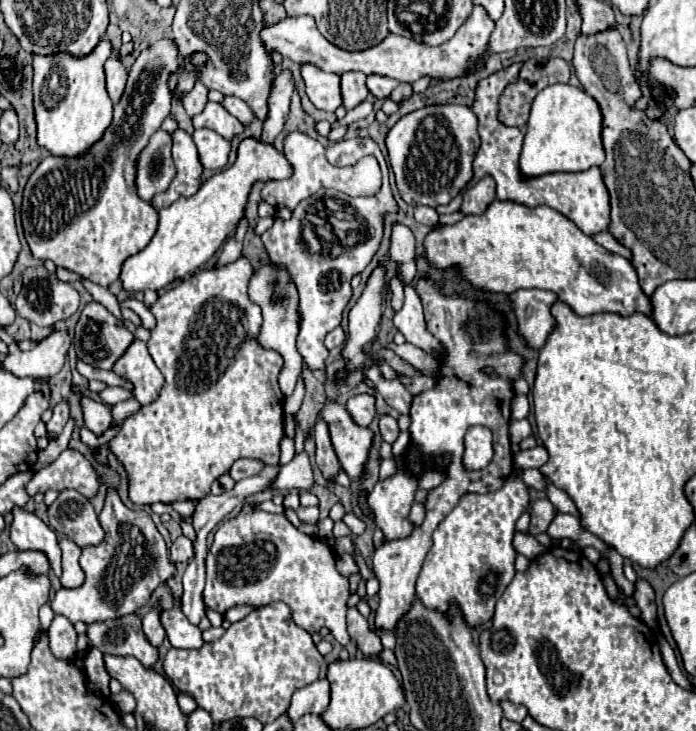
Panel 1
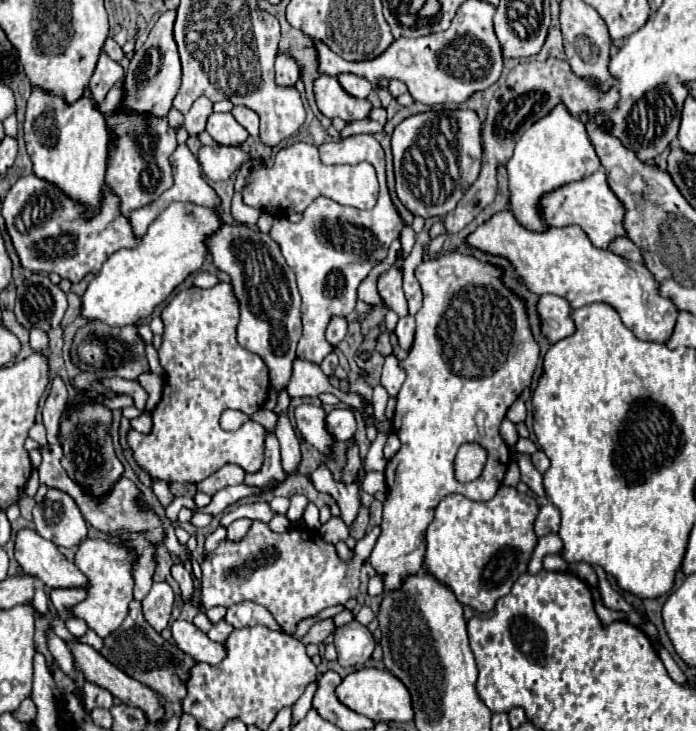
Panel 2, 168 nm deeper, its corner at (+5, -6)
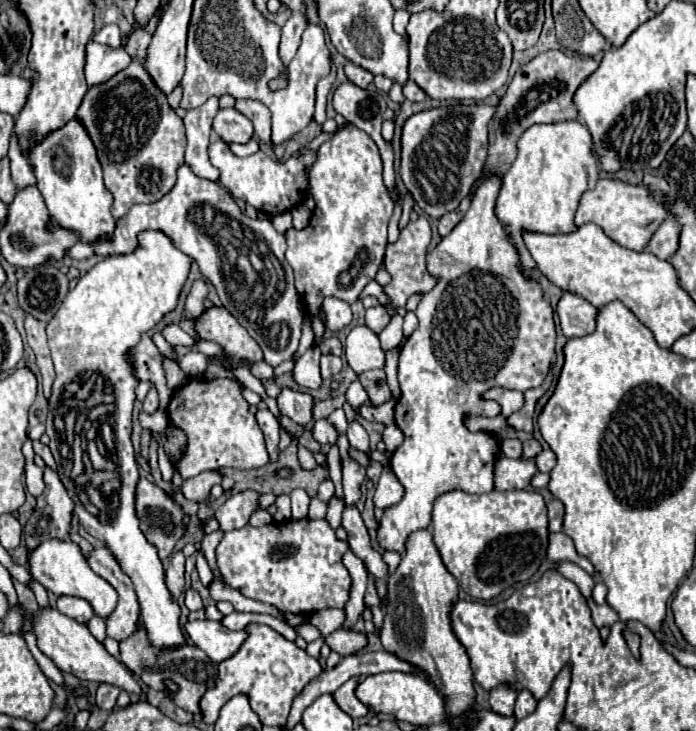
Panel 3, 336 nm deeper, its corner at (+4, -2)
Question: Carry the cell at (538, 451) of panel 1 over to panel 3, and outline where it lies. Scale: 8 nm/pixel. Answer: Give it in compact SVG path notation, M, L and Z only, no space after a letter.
M544 446L544 450L534 458L534 462L540 472L550 472L556 466L556 454L548 446Z

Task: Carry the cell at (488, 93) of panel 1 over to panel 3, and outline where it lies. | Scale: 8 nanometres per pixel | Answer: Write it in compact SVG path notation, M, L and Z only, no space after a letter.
M600 178L596 188L582 194L574 224L582 226L586 222L594 222L616 244L630 250L642 250L652 232L656 232L656 228L666 220L666 216L666 210L650 196L644 186L634 186L616 178Z

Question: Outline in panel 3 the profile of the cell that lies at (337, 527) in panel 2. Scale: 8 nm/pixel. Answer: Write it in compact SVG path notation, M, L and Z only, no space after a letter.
M334 496L328 504L328 514L326 514L326 520L334 530L342 524L342 510L344 510L344 502Z

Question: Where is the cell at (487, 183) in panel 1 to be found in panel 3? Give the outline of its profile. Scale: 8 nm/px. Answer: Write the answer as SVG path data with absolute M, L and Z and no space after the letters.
M548 50L544 54L538 54L534 60L530 60L528 64L518 68L518 72L514 74L506 94L500 98L498 106L496 106L496 112L490 120L488 160L486 160L486 166L482 170L482 176L474 182L474 188L460 202L458 210L452 210L452 212L448 212L440 218L440 224L438 224L440 236L446 236L464 218L466 210L470 208L472 196L478 190L478 186L484 182L484 178L488 178L488 176L502 178L508 172L510 164L516 158L516 142L524 134L524 130L528 130L534 124L542 124L542 122L562 122L562 120L576 120L578 118L578 108L574 104L574 94L580 88L580 84L590 74L596 72L596 68L598 68L598 62L594 58L566 56L560 50Z

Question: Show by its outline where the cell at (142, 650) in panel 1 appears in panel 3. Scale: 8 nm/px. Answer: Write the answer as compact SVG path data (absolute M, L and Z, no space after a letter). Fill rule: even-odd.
M138 622L132 636L128 636L126 640L120 640L120 662L132 674L136 674L148 688L172 694L174 704L192 712L192 714L200 712L200 706L198 706L200 696L216 680L216 664L210 666L210 658L200 648L196 648L194 644L182 644L176 648L156 648L156 646L152 646L142 622ZM168 680L174 682L178 686L178 690L168 692L168 688L166 688Z

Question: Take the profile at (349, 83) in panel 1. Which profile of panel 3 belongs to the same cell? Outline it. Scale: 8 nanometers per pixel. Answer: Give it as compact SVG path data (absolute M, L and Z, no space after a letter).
M346 62L346 64L344 64L344 72L346 72L348 80L350 80L352 84L356 84L358 88L368 88L368 86L372 84L372 78L374 78L372 72L368 72L368 70L352 64L352 62Z

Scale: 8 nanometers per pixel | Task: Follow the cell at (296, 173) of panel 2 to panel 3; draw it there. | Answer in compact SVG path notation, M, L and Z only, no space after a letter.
M216 140L208 148L210 164L220 170L220 184L238 200L244 200L246 204L252 204L256 210L264 210L268 216L288 212L292 206L298 206L308 188L308 172L312 164L316 162L316 152L308 148L296 150L286 162L272 160L262 150L256 154L250 154L246 158L238 158L230 152L228 144L224 140Z

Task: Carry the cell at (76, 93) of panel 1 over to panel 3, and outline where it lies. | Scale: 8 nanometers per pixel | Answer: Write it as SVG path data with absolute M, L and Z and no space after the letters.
M72 118L62 128L50 132L44 140L32 144L28 164L36 176L36 186L44 196L50 216L60 226L78 232L80 242L94 242L100 236L112 236L116 222L110 214L112 194L102 182L102 166L92 138L78 118Z

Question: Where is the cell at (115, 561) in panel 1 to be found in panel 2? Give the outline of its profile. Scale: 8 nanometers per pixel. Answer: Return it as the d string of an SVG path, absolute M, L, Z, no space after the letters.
M83 540L75 554L77 568L89 578L87 600L73 608L73 614L87 622L97 636L107 638L107 634L115 632L127 616L127 606L133 600L133 578L131 578L131 564L133 556L121 548L119 544L111 544L105 540Z

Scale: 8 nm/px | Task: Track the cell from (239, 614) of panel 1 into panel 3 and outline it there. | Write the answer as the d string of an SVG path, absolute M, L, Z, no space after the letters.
M304 622L304 624L296 626L294 630L296 630L296 632L298 632L298 636L302 636L306 642L312 642L312 640L320 638L320 630L318 630L316 626L312 626L310 622Z

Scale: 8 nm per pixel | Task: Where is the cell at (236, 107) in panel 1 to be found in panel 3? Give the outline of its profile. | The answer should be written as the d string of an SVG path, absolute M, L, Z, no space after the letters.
M236 100L234 108L250 118L254 124L254 132L260 136L260 140L264 144L270 144L270 110L258 100Z

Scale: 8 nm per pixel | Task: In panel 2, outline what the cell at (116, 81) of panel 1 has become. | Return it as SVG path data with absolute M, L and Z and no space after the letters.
M101 52L99 56L99 62L97 62L97 68L91 76L91 82L89 82L89 92L91 92L91 98L95 102L101 102L105 98L105 94L109 92L109 88L123 78L123 68L119 62L111 60L105 52Z

